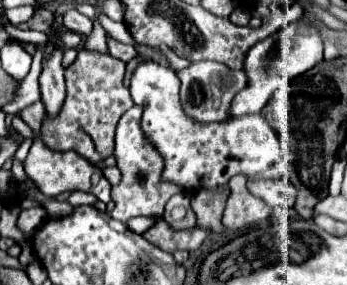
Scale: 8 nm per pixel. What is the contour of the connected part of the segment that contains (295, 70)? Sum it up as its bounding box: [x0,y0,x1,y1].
[231,23,323,117]

